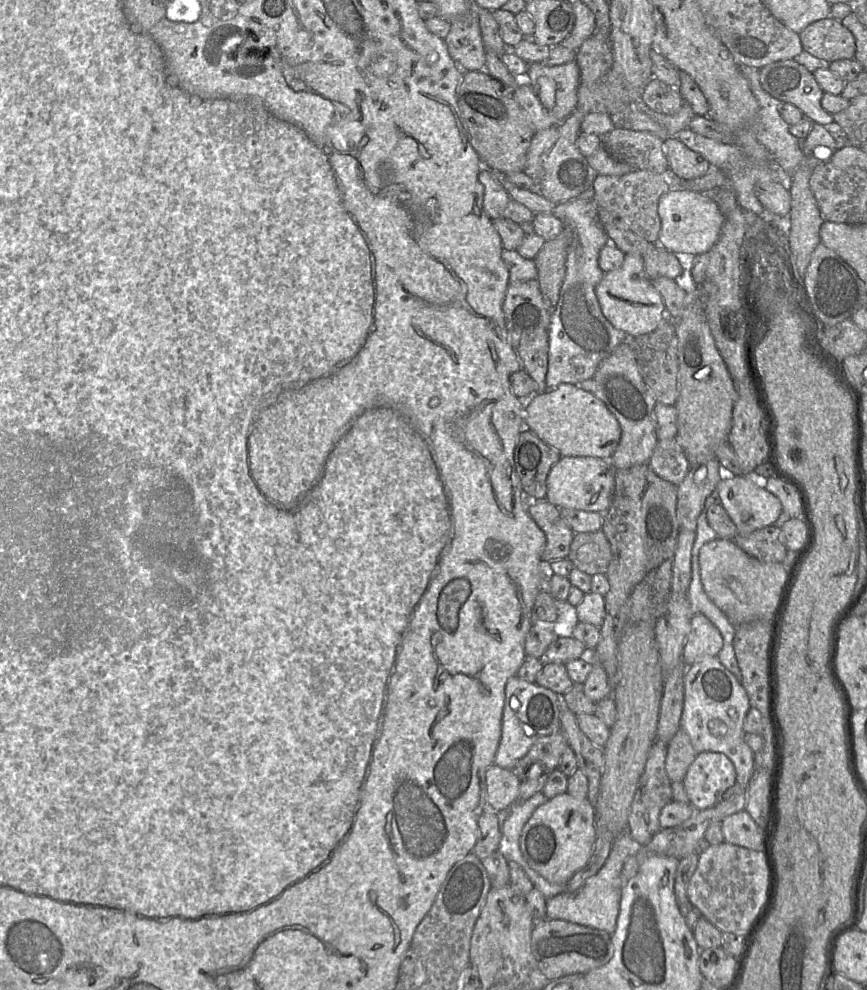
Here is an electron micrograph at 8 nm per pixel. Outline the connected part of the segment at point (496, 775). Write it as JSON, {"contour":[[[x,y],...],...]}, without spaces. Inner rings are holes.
{"contour":[[[491,765],[486,772],[486,803],[489,809],[505,813],[518,801],[520,778],[509,769]]]}

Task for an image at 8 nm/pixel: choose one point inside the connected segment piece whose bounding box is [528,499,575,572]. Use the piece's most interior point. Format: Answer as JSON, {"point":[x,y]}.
{"point":[559,536]}

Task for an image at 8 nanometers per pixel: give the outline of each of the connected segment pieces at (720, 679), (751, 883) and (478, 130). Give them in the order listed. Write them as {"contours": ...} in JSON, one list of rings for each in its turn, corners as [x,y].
{"contours":[[[[702,656],[688,666],[684,675],[684,704],[680,718],[680,728],[689,736],[697,754],[719,752],[734,764],[736,782],[742,790],[734,794],[725,806],[726,816],[745,810],[747,788],[754,772],[753,750],[744,741],[744,719],[750,708],[749,699],[741,682],[727,670],[715,656]]],[[[723,842],[711,845],[698,856],[698,864],[687,896],[699,915],[712,922],[722,934],[743,934],[765,901],[768,872],[763,852]]],[[[462,71],[457,88],[460,118],[470,143],[482,167],[496,173],[523,172],[527,151],[536,133],[527,114],[515,101],[514,91],[486,71]]]]}

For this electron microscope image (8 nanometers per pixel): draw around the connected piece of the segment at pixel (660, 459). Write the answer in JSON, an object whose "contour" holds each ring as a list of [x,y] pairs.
{"contour":[[[676,439],[659,440],[648,463],[656,475],[676,486],[683,481],[690,468]]]}

